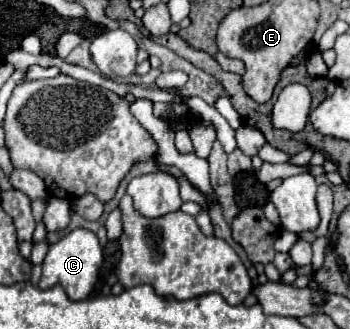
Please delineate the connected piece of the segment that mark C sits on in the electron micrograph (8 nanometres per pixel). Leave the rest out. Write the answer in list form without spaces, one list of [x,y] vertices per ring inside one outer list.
[[[75,228],[69,234],[65,234],[57,244],[51,244],[45,260],[43,260],[43,276],[39,282],[41,290],[47,290],[51,286],[63,286],[67,298],[71,300],[83,300],[91,294],[97,276],[99,276],[99,268],[103,264],[104,255],[103,248],[97,240],[97,236],[91,230],[83,230],[83,228]]]

